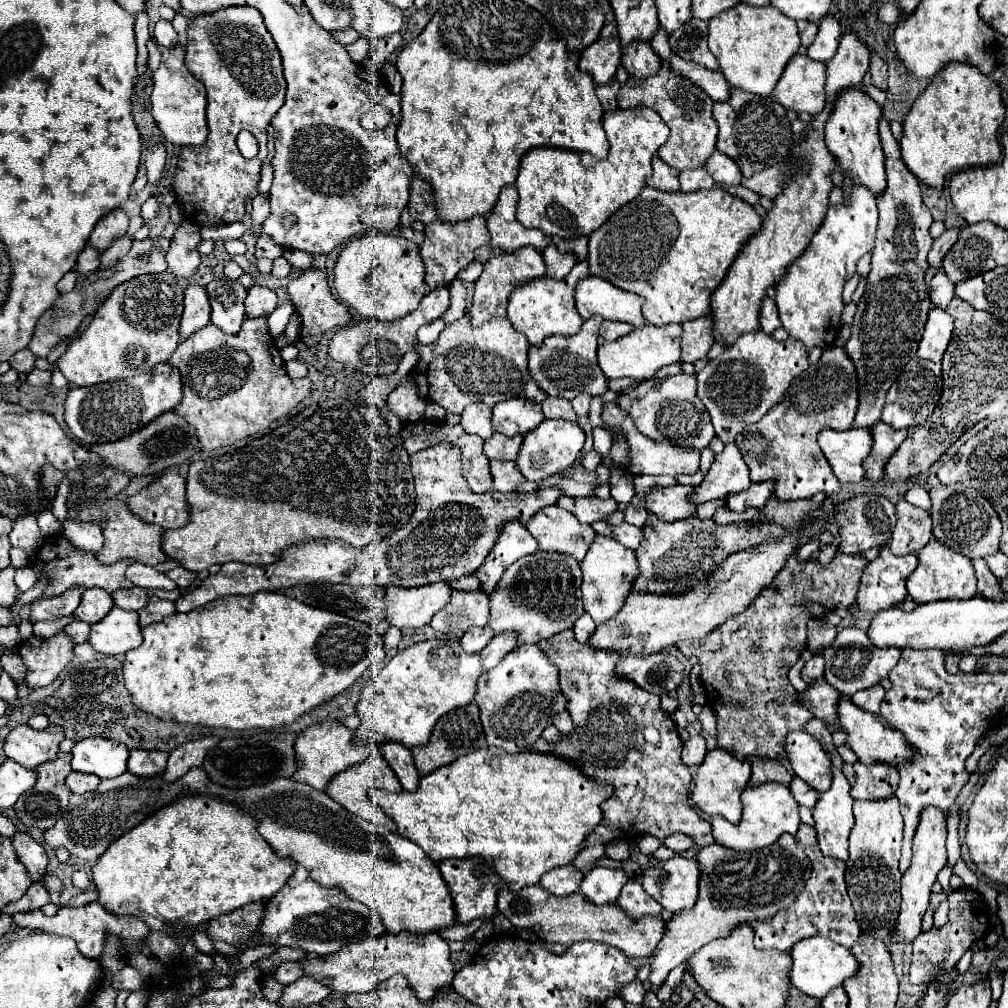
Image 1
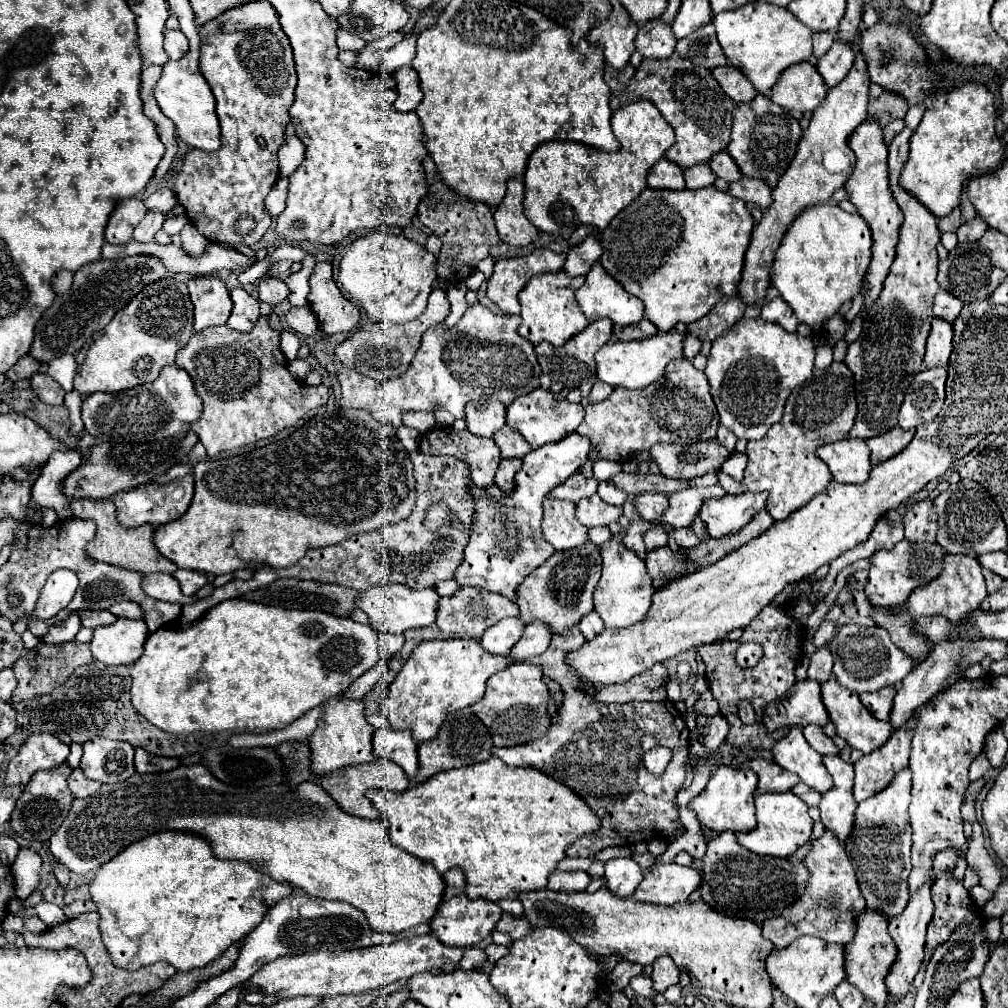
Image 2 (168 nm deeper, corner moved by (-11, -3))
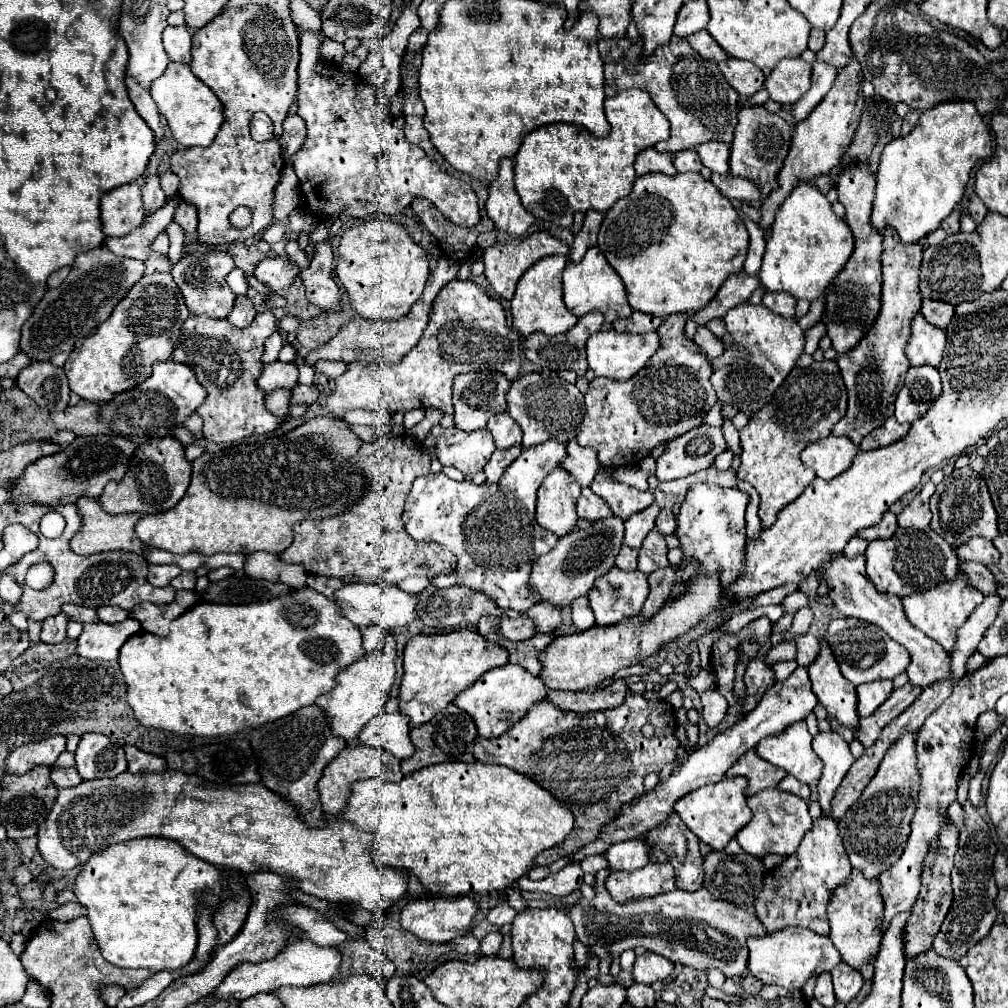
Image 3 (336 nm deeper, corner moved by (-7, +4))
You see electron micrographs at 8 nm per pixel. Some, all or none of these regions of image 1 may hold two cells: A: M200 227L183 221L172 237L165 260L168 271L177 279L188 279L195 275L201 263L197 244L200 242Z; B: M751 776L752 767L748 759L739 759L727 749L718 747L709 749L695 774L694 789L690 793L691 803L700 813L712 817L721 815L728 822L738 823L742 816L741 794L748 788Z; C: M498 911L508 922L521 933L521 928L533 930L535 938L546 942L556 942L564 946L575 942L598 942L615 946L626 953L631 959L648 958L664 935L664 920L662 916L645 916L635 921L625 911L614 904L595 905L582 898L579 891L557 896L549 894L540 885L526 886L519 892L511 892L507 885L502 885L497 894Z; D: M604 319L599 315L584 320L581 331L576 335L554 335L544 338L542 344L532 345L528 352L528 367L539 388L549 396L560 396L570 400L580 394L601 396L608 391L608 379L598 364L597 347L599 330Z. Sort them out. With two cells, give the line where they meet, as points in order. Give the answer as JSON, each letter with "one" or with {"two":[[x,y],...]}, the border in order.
{"A":"one","B":"one","C":"one","D":"one"}

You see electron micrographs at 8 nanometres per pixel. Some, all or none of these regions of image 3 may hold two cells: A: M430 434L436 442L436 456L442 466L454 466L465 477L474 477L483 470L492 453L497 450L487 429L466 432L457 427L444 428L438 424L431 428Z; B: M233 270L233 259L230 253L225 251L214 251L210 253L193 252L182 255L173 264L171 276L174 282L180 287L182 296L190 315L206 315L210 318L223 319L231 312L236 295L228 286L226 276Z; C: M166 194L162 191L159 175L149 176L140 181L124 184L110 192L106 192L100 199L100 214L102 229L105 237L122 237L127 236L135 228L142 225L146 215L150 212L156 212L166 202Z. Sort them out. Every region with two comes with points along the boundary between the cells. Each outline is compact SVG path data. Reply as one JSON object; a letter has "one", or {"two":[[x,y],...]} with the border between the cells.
{"A":"one","B":"one","C":{"two":[[142,182],[140,185],[141,202],[143,210],[147,214]]}}

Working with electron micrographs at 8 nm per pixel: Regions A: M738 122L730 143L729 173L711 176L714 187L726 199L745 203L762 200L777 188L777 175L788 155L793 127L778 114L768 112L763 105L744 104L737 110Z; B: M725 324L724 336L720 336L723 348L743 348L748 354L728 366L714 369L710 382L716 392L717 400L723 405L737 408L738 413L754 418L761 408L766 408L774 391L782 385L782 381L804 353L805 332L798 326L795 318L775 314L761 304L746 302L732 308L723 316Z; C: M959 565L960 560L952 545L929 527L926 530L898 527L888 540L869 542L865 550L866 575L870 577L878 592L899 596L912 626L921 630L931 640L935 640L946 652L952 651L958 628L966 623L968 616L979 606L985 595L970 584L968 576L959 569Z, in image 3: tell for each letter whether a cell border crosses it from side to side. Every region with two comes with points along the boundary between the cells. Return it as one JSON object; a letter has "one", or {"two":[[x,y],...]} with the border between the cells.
{"A":{"two":[[729,173],[751,179],[763,196]]},"B":"one","C":{"two":[[959,569],[952,578],[937,583],[930,589],[912,592],[901,599]]}}

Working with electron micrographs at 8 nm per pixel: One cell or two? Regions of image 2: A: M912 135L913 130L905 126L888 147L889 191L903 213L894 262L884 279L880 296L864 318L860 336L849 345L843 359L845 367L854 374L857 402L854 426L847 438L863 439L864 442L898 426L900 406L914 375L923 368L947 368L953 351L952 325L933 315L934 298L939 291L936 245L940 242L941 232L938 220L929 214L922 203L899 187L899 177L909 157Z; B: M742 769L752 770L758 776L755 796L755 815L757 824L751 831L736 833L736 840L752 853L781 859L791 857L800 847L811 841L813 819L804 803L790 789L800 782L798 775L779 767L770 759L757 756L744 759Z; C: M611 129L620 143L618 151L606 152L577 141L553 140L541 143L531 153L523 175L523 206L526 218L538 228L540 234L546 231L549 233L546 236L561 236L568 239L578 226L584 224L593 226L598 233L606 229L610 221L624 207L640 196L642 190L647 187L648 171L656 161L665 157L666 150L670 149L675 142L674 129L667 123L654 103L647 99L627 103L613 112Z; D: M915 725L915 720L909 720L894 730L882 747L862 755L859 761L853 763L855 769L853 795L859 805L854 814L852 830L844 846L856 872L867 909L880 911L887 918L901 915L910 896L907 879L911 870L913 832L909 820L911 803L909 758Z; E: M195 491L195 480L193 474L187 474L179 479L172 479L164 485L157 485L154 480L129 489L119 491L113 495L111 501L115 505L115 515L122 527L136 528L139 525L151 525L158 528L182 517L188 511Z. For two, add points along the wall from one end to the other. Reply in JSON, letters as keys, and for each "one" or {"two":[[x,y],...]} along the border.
{"A":{"two":[[935,318],[931,322],[926,335],[922,360],[924,367]]},"B":{"two":[[789,791],[766,791],[756,795]]},"C":"one","D":{"two":[[908,766],[903,767],[875,794],[859,803]]},"E":"one"}

